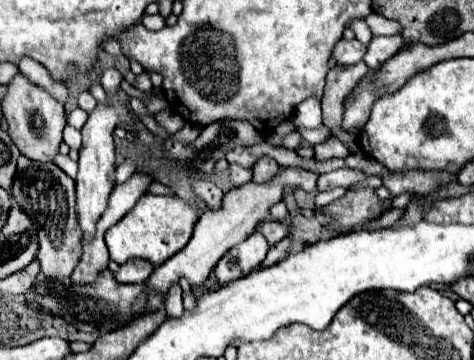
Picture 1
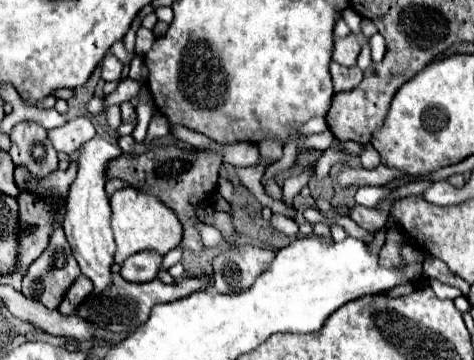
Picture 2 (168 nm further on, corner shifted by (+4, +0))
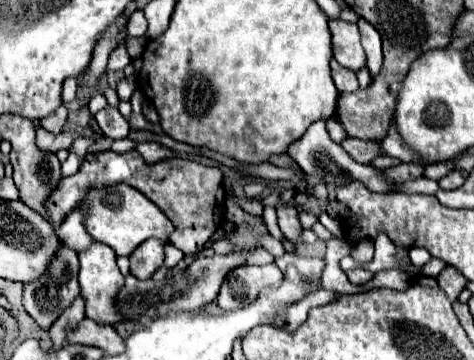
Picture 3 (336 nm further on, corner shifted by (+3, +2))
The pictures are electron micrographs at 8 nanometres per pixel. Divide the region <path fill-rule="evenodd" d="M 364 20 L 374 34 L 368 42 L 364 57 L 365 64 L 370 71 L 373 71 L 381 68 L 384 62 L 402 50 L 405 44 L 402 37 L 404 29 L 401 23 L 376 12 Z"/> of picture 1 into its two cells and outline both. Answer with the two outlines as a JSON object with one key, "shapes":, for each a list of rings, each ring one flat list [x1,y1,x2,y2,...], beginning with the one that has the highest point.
{"shapes":[[[373,12,370,16,366,17,365,23,371,29,371,33,377,36,382,35,402,35,404,32,401,23,391,20,390,18,385,18,382,14]],[[374,35,367,45,365,64,370,71,381,68,384,62,402,50,404,44,402,35]]]}

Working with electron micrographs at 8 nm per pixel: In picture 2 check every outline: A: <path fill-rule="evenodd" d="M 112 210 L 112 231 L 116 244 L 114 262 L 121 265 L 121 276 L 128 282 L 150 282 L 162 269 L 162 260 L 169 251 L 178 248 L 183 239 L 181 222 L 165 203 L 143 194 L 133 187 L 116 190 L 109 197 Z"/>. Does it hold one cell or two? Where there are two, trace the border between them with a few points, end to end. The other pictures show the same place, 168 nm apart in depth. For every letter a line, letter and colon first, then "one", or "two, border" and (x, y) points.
A: two, border (163, 255), (153, 249), (142, 249), (132, 253), (122, 265)

